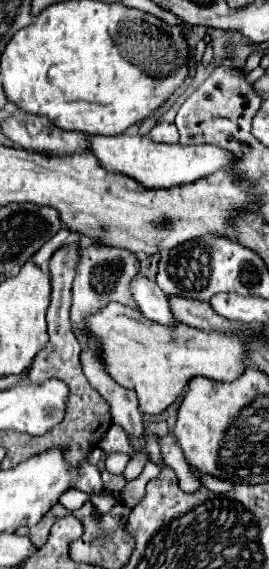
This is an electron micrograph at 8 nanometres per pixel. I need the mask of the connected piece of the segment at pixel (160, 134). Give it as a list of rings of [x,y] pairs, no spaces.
[[[158,122],[152,132],[150,132],[150,138],[154,142],[178,142],[178,130],[174,124],[168,124],[168,122]]]

